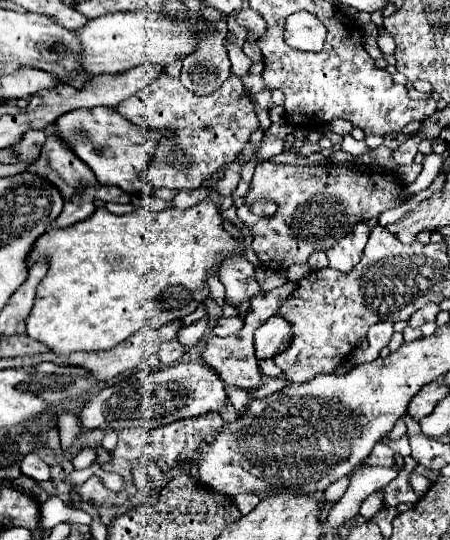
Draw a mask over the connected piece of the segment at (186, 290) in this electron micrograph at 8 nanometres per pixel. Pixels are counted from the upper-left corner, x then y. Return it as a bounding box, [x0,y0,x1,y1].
[27,199,243,355]

